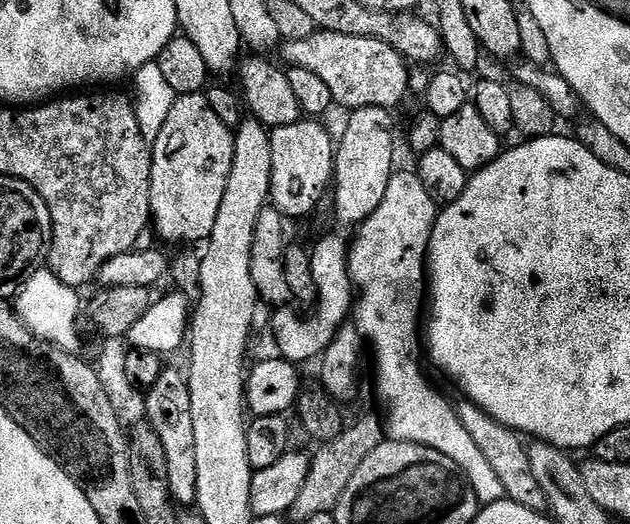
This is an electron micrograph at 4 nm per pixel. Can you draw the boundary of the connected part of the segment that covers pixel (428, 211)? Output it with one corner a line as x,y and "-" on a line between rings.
396,170
392,174
385,190
385,197
380,205
367,220
360,224
350,240
348,253
348,272
354,283
357,298
353,306
353,322
355,323
364,342
372,349
377,371
377,393
380,399
387,403
389,415
385,417
385,431
388,438
396,443
411,443
425,445
444,453
451,461
456,461
459,470
466,475
477,493
480,504
496,503
506,498
504,485
497,477
489,461
478,449
473,437
461,424
455,413
455,407
450,404
421,372
419,357
423,354
421,346
421,318
425,311
425,262
427,245
435,218
440,208
425,193
425,185
421,185
418,174
414,170

